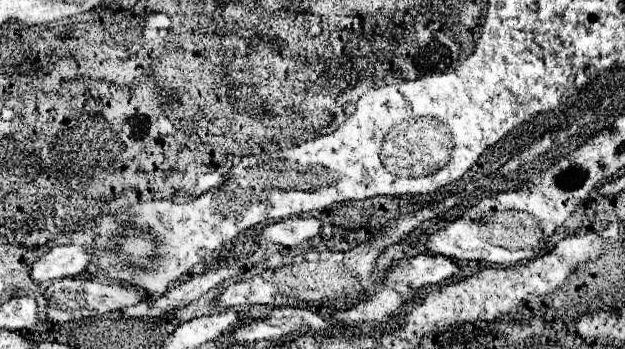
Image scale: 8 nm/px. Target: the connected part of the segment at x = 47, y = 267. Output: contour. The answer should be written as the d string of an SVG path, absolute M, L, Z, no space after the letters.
M62 245L52 247L46 255L42 255L32 265L32 279L36 283L52 281L52 279L64 279L64 277L76 277L86 271L90 265L92 255L82 245Z

